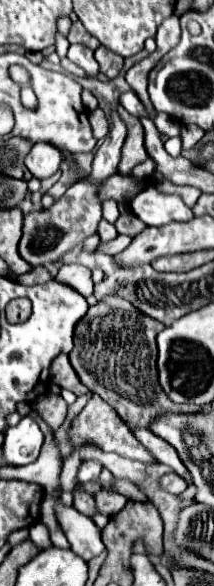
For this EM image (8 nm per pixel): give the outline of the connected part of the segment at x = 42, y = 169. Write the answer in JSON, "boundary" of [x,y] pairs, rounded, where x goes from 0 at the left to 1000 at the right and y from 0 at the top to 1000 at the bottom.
{"boundary":[[[168,244],[121,268],[121,285],[168,305],[215,305],[271,292],[290,278],[290,265],[271,254],[234,251],[234,244]]]}

